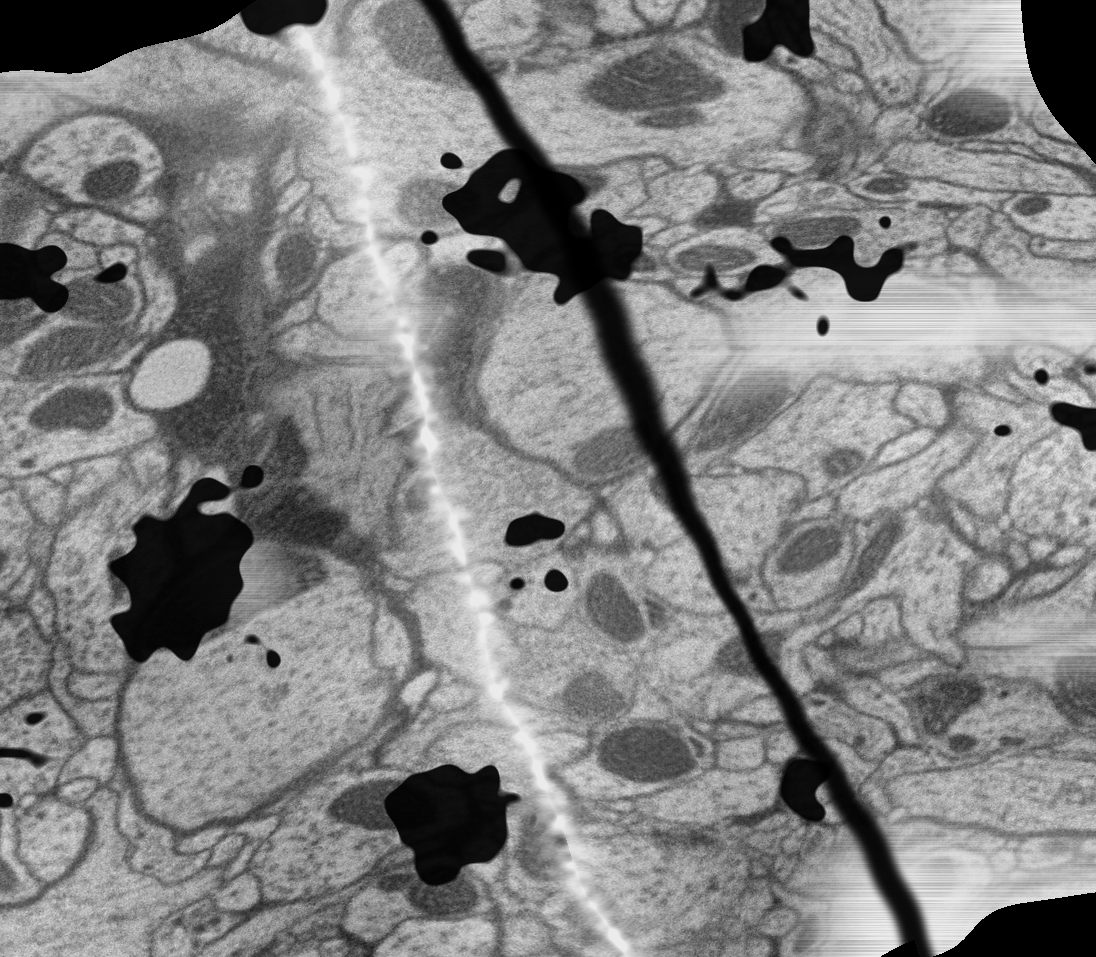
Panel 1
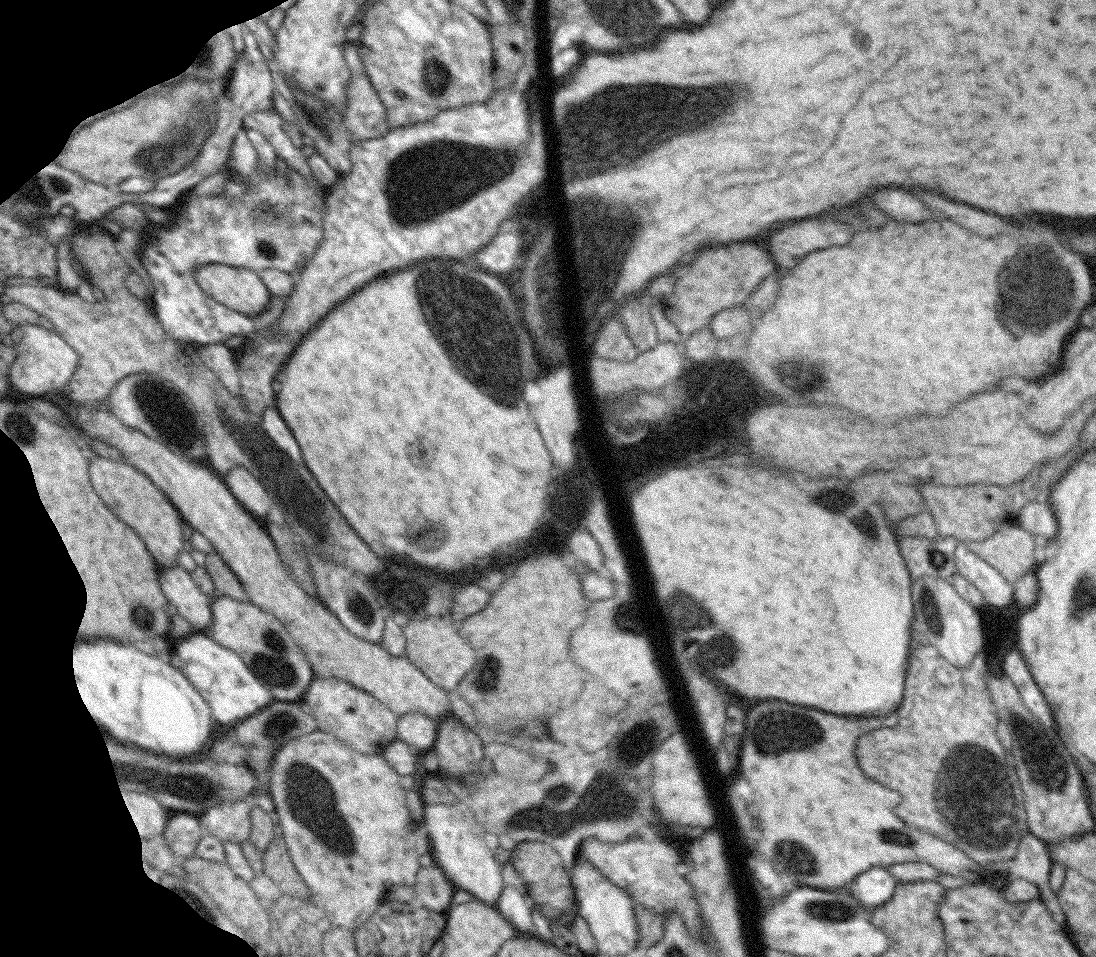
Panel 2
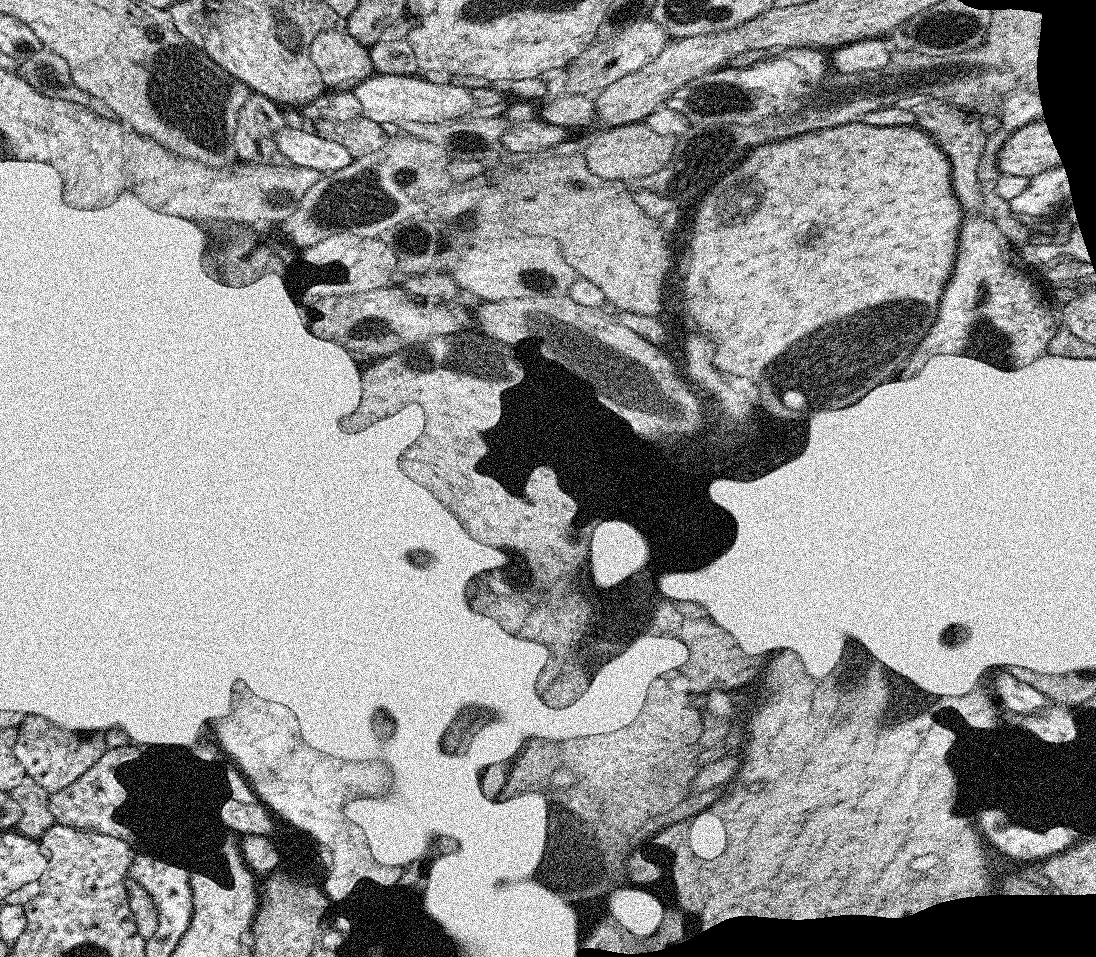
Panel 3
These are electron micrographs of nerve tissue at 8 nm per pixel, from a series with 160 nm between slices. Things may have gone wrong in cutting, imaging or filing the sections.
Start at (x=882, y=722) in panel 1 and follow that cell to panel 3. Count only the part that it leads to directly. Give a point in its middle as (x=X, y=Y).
(x=253, y=135)

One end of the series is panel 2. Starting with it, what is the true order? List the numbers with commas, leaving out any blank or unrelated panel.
2, 3, 1

